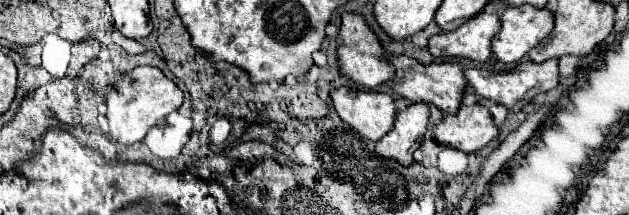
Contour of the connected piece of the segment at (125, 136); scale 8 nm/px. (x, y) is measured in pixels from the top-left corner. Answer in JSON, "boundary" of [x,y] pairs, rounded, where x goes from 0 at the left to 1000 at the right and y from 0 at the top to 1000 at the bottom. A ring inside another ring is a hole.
{"boundary":[[[224,302],[196,349],[192,377],[180,395],[180,423],[167,451],[167,553],[173,572],[173,637],[196,674],[211,674],[227,656],[234,609],[262,535],[285,507],[291,479],[291,423],[262,358],[250,312]]]}

